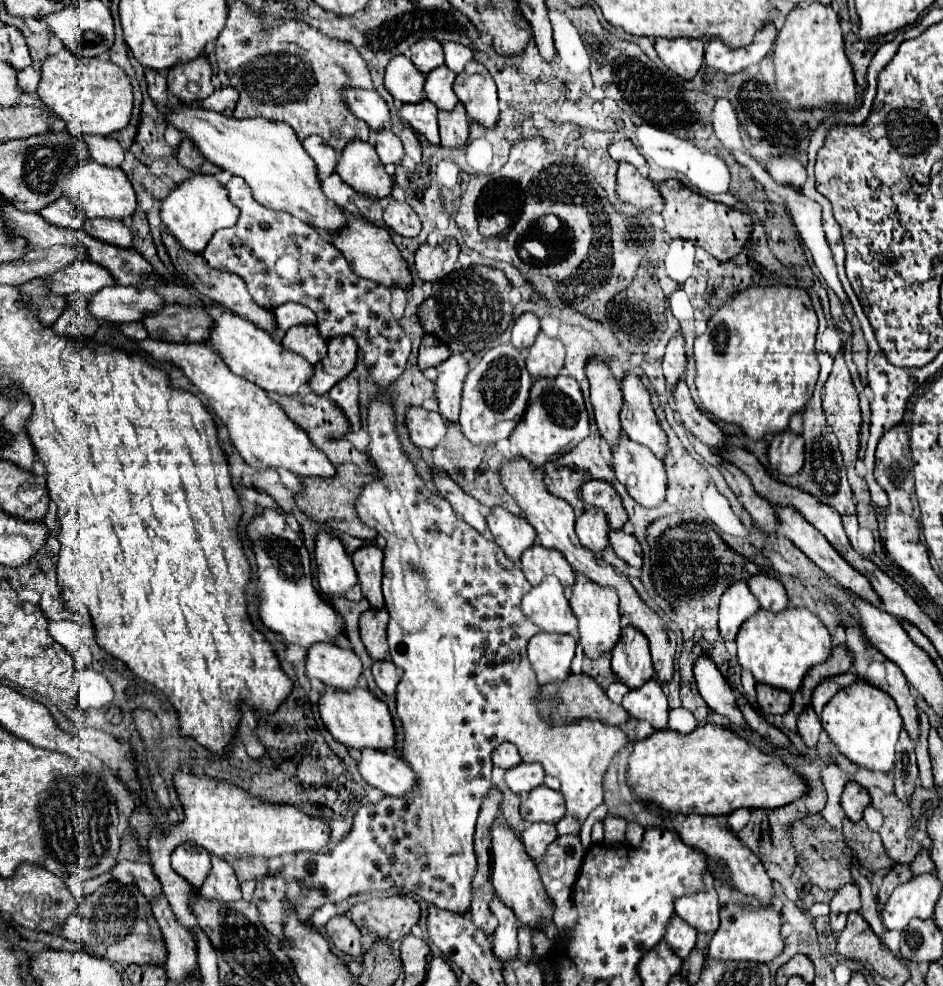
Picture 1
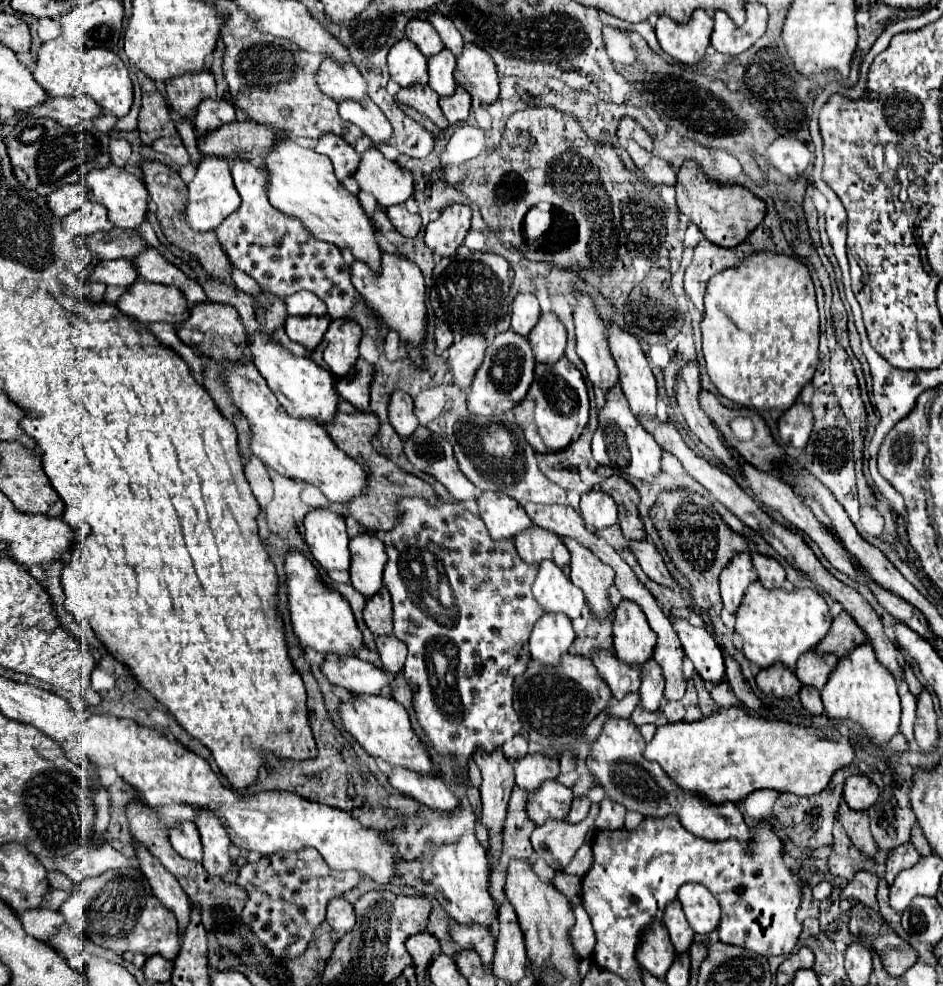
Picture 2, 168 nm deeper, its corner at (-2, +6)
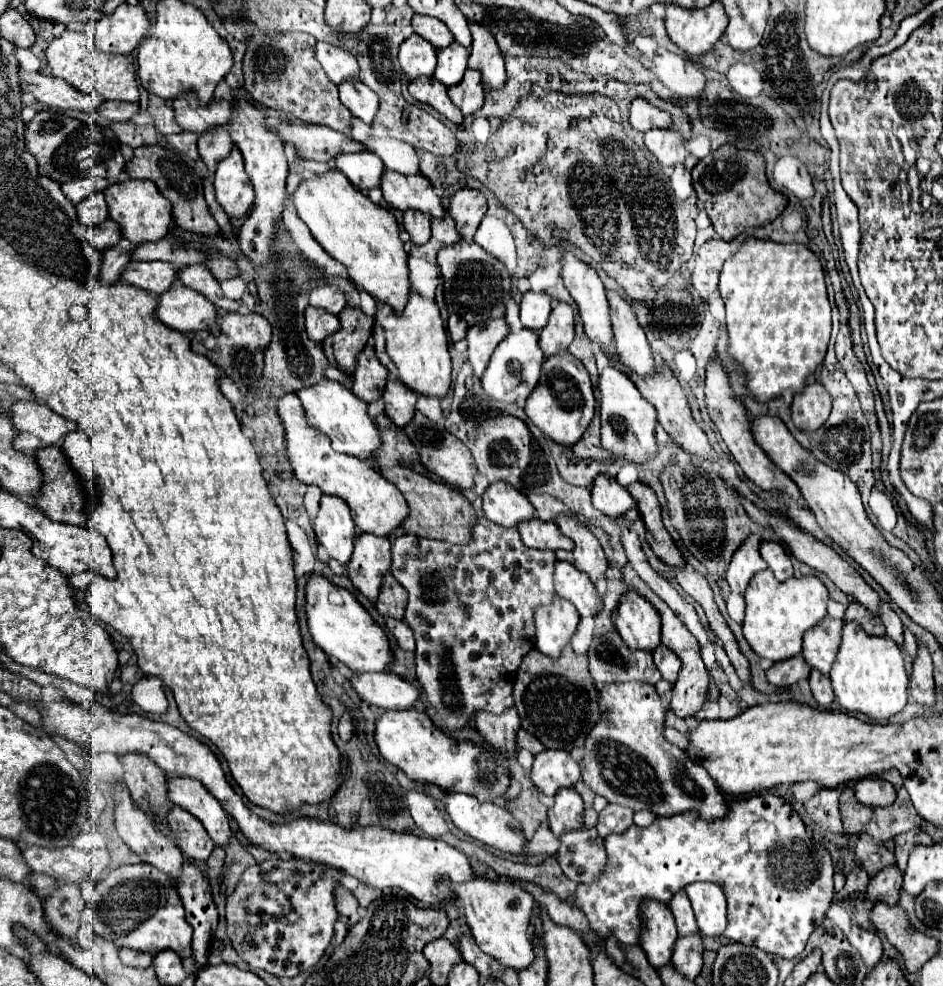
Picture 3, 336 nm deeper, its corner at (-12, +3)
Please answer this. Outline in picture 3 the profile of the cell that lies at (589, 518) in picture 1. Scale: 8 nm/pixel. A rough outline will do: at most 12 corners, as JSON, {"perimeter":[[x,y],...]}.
{"perimeter":[[594,479],[592,505],[608,517],[636,507],[616,479]]}

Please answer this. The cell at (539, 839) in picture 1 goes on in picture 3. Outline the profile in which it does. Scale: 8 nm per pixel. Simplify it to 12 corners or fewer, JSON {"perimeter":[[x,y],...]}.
{"perimeter":[[596,829],[560,837],[556,859],[568,879],[594,881],[606,863]]}

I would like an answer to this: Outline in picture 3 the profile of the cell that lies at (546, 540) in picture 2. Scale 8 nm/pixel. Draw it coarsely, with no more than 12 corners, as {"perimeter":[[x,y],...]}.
{"perimeter":[[554,521],[518,523],[522,543],[534,549],[572,551]]}

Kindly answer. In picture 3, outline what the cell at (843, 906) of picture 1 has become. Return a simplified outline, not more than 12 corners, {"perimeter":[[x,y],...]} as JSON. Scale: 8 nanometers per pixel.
{"perimeter":[[886,867],[866,889],[868,903],[896,905],[902,873]]}

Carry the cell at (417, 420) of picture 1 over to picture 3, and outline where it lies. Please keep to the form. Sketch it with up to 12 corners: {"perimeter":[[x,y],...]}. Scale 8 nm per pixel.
{"perimeter":[[386,385],[386,415],[398,427],[414,419],[418,393]]}

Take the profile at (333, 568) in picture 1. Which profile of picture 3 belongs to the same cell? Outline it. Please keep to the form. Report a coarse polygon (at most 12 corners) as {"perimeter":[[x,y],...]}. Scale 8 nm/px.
{"perimeter":[[322,497],[314,519],[318,543],[348,565],[356,525],[348,505]]}

